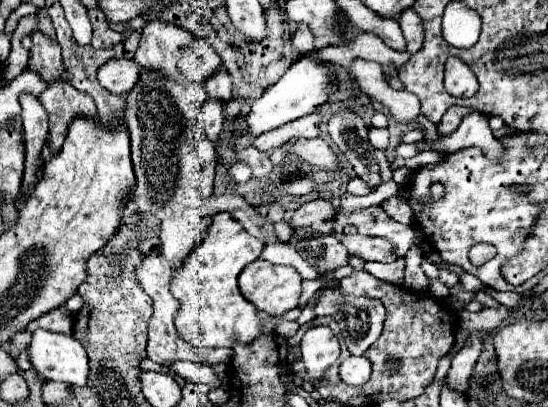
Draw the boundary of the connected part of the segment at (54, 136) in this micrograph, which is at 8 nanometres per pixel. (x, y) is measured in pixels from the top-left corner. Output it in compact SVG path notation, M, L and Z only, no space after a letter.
M66 81L50 85L38 99L50 115L50 147L54 147L54 153L62 149L66 129L78 115L88 115L90 119L98 117L94 101L86 93L68 87Z

